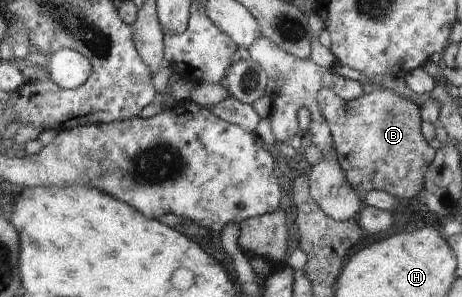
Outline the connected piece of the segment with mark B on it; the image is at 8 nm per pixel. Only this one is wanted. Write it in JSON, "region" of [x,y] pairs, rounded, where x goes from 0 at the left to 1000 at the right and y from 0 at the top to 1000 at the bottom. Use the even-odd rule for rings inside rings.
{"region":[[[695,296],[686,343],[703,394],[721,461],[721,492],[738,572],[747,579],[753,616],[788,657],[803,640],[833,640],[855,667],[898,667],[920,626],[920,579],[942,532],[942,502],[929,492],[911,438],[909,357],[877,323],[855,316],[851,300],[812,303],[781,320],[768,337],[751,337],[716,296]]]}

